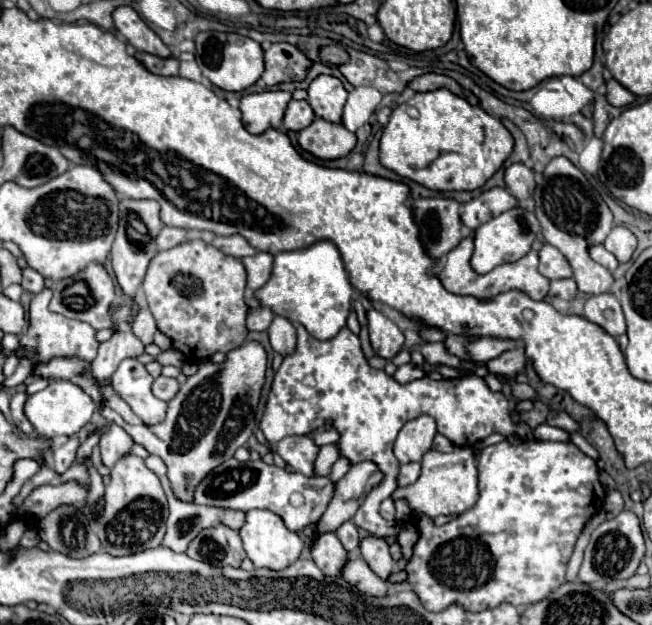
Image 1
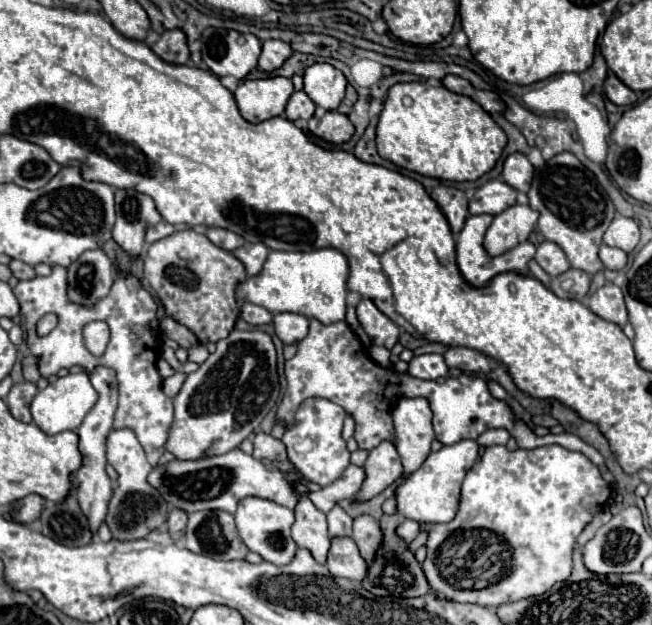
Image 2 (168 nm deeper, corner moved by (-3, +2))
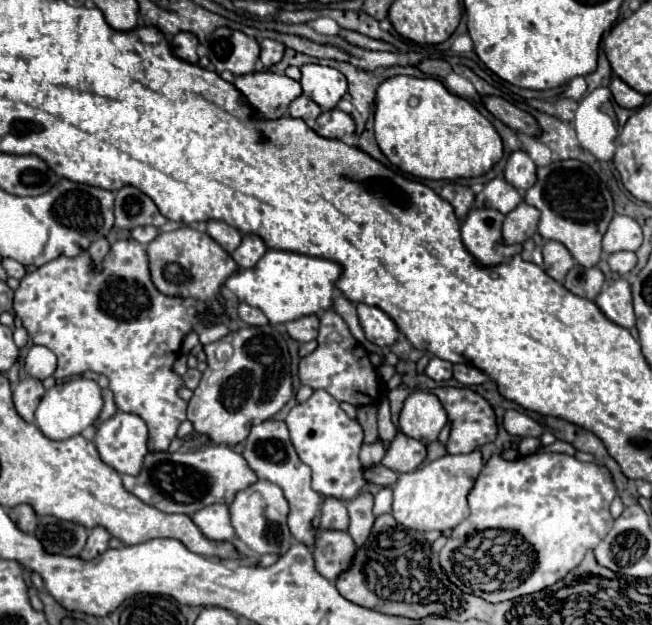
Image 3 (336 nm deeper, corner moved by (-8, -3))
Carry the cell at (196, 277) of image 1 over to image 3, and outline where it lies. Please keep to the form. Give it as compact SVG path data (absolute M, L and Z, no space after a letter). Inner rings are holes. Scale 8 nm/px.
M182 226L172 232L158 232L158 236L146 246L150 258L150 274L154 286L166 296L182 296L182 298L198 298L206 300L208 310L212 314L222 312L222 304L218 302L218 290L224 284L224 278L236 270L236 262L232 256L222 250L206 232L198 232L190 226Z

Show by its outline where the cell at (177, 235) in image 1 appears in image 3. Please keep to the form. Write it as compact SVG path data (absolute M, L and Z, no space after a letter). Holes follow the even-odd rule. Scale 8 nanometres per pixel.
M138 226L138 228L132 228L130 230L130 236L134 238L134 240L138 240L140 244L148 244L148 242L152 242L152 238L156 238L156 234L158 234L158 228L154 228L154 226Z

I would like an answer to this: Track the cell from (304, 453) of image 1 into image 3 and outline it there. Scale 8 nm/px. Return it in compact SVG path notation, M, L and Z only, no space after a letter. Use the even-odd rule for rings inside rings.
M316 390L306 402L296 404L288 416L286 426L290 430L292 444L304 464L312 470L312 488L322 496L338 500L352 500L366 486L364 468L358 458L364 440L362 426L352 420L326 390Z

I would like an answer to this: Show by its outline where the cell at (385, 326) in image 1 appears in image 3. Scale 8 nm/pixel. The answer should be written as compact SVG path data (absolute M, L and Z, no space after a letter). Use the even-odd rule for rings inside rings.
M356 304L356 310L358 310L360 326L366 334L366 340L370 340L380 348L392 346L396 342L398 328L388 314L384 314L380 308L366 306L366 304Z

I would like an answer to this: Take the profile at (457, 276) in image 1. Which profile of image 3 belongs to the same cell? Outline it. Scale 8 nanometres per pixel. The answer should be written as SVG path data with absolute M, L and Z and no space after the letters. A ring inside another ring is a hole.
M474 208L462 222L462 242L482 266L496 266L522 252L520 244L506 246L502 222L504 214L494 208Z

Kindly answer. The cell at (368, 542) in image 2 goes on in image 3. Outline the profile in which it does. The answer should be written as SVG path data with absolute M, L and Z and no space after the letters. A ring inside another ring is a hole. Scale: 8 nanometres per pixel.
M362 492L360 496L356 496L354 500L350 500L346 504L348 516L350 516L348 534L352 536L356 546L364 544L364 538L368 538L372 522L376 520L376 516L372 514L372 500L374 500L374 496L370 492Z

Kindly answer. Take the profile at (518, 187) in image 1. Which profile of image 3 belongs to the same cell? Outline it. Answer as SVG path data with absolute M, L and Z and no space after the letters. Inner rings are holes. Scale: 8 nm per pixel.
M524 150L512 152L506 162L504 178L518 190L528 190L536 182L536 164Z

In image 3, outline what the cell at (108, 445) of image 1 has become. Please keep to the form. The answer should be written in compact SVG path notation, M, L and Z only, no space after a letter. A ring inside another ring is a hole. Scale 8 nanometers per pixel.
M116 240L102 260L102 268L94 268L88 250L82 250L74 258L60 256L50 264L36 268L20 280L20 286L14 292L14 312L20 316L34 344L42 344L58 356L58 368L54 372L56 380L84 374L86 370L104 374L110 380L110 390L118 410L140 414L148 424L148 448L168 450L170 442L176 438L180 422L186 420L188 406L188 402L178 396L178 388L182 388L184 382L182 376L174 372L174 362L180 354L184 336L190 334L196 324L210 322L206 322L196 308L184 306L182 298L158 292L150 280L148 256L140 242ZM130 372L140 372L140 378L130 378Z

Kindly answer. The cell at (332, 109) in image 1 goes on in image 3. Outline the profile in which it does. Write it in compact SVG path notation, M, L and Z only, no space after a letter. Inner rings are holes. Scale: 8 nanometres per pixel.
M304 64L300 72L300 84L304 94L324 110L336 108L338 100L344 96L348 88L344 74L340 74L336 68L320 64Z

